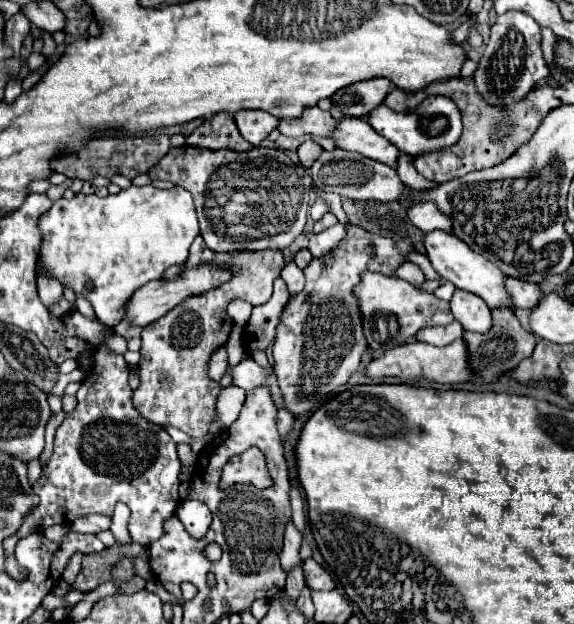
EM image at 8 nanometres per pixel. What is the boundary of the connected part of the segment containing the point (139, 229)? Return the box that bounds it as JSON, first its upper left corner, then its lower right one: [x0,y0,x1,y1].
[40,185,200,327]

